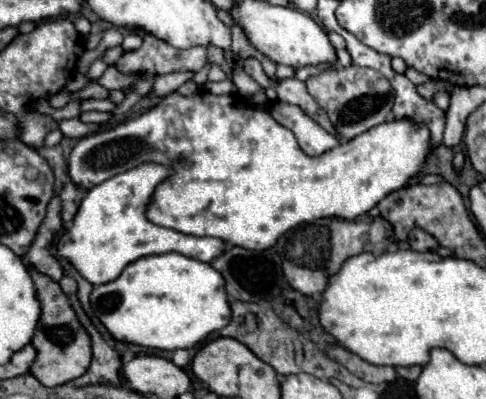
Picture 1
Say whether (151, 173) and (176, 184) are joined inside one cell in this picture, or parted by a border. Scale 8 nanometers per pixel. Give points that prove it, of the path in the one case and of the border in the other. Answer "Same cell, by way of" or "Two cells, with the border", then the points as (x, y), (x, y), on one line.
Two cells, with the border (124, 172), (148, 162), (165, 164), (172, 168), (172, 175), (155, 189), (150, 203)

